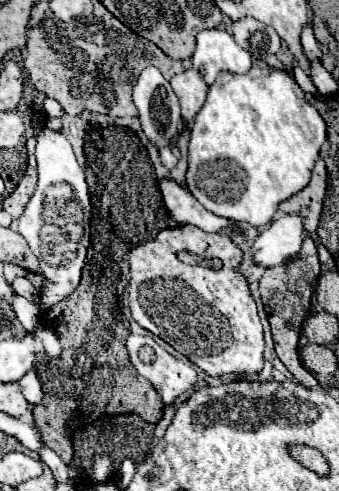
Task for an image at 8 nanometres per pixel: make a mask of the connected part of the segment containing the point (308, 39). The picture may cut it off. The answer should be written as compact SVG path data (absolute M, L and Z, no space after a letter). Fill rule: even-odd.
M304 25L302 29L302 47L304 47L304 53L310 61L320 61L320 47L318 47L318 41L312 33L312 25Z

